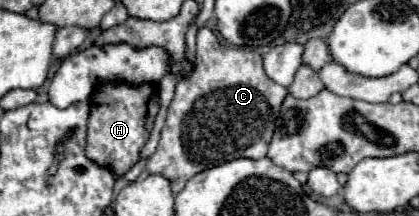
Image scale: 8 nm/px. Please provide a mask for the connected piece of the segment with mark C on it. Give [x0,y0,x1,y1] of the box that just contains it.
[139,26,287,192]

